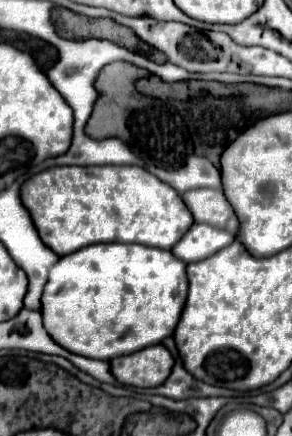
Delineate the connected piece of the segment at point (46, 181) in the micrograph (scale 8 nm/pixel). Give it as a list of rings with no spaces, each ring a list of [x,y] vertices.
[[[139,166],[47,168],[23,182],[21,202],[39,238],[57,256],[97,242],[141,242],[143,246],[171,250],[193,224],[193,216],[181,196],[169,184]]]

